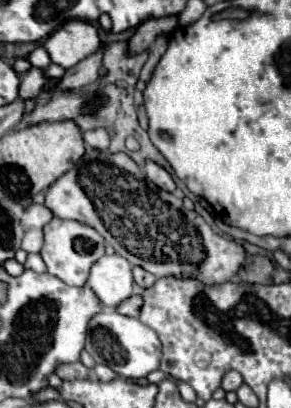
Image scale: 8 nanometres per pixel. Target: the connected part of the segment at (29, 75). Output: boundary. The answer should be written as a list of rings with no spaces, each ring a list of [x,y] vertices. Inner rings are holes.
[[[32,67],[20,75],[19,97],[25,101],[25,112],[30,113],[35,106],[35,99],[43,89],[47,79],[43,71]]]

